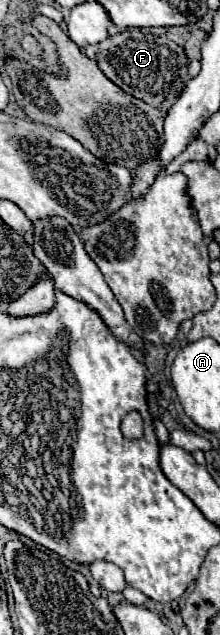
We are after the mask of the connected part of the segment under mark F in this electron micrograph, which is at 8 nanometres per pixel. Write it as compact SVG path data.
M141 28L125 30L121 34L109 36L107 40L95 46L87 46L85 54L93 58L99 64L99 68L105 72L105 76L111 82L115 82L121 90L125 90L127 94L139 100L145 100L155 108L159 108L167 98L175 100L189 82L187 74L189 60L185 56L185 50L173 40L165 36L145 34Z

